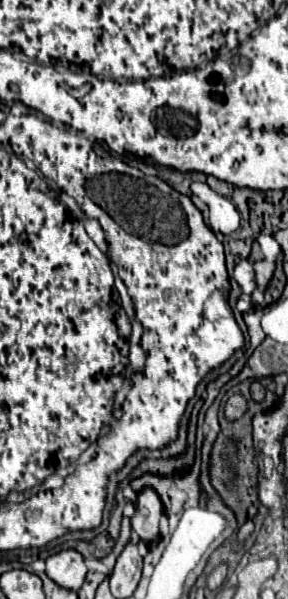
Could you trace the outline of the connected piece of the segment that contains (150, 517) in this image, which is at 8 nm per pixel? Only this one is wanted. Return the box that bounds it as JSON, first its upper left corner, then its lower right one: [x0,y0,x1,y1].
[131,489,163,545]

